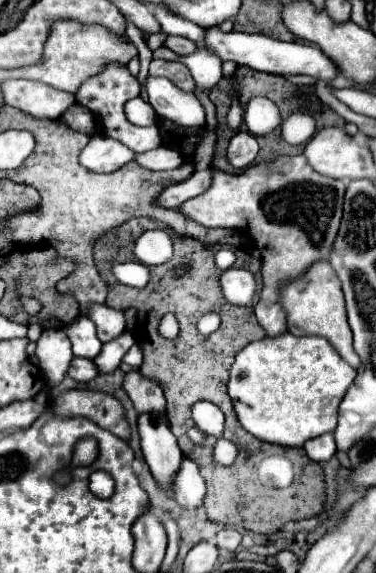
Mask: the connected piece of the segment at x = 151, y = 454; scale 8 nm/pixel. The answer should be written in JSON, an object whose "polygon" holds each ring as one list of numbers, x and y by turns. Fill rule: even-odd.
{"polygon":[[139,415,139,433,145,461,157,485,171,491,171,479,175,479,175,471,179,471,179,463,183,461,183,453,177,447,173,433,165,419,155,419,151,415]]}

